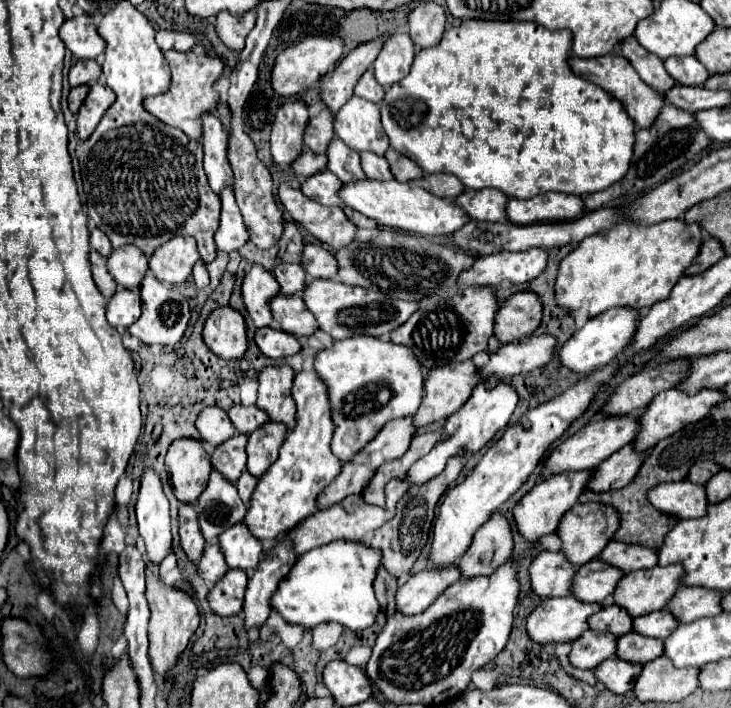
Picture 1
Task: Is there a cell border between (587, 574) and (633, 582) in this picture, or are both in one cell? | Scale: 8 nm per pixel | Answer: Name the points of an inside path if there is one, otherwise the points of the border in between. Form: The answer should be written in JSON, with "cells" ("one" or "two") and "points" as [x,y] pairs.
{"cells":"two","points":[[611,601],[614,589],[616,588],[616,585],[620,582],[620,579],[623,577],[623,574]]}

